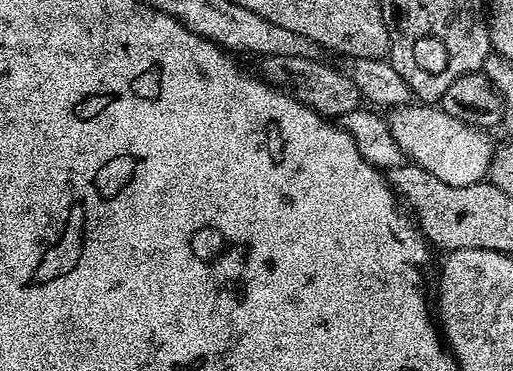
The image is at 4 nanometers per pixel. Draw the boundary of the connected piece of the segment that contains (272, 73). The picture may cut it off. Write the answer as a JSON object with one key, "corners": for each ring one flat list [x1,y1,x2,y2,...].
{"corners":[[268,56,261,61,261,79,275,88,288,90,304,106,321,114,323,118,341,118,360,106,356,82,341,67,325,64,325,59,300,58,299,56]]}

